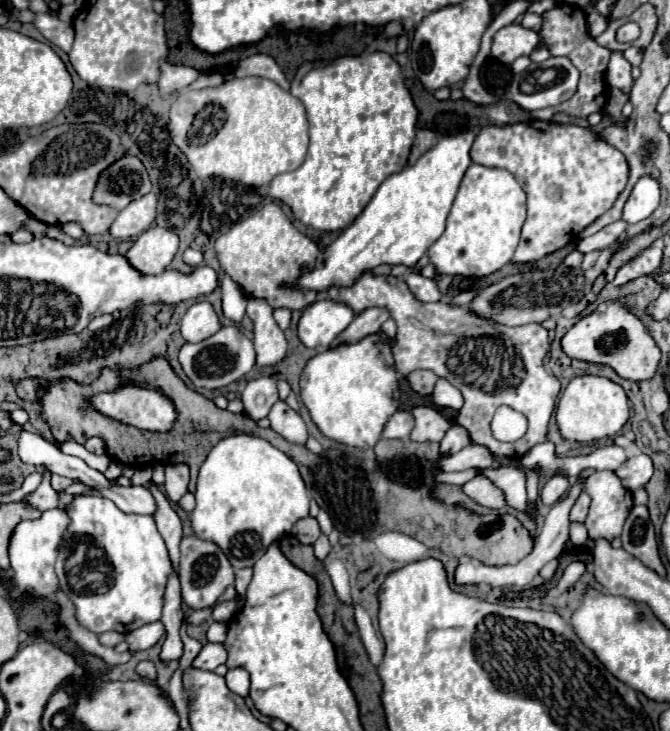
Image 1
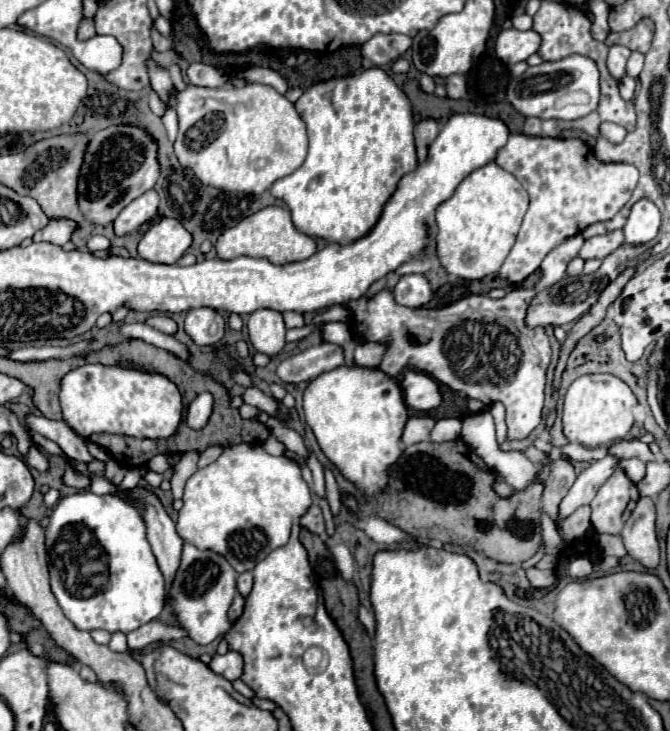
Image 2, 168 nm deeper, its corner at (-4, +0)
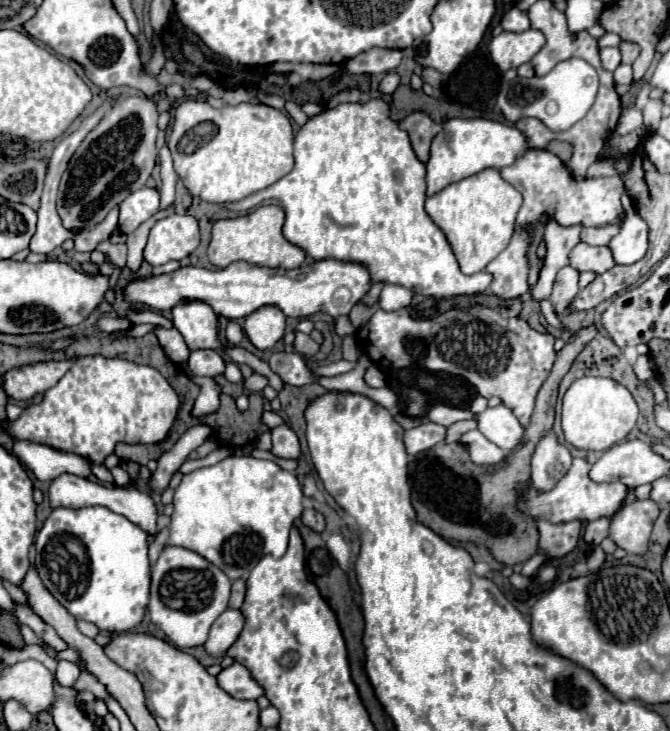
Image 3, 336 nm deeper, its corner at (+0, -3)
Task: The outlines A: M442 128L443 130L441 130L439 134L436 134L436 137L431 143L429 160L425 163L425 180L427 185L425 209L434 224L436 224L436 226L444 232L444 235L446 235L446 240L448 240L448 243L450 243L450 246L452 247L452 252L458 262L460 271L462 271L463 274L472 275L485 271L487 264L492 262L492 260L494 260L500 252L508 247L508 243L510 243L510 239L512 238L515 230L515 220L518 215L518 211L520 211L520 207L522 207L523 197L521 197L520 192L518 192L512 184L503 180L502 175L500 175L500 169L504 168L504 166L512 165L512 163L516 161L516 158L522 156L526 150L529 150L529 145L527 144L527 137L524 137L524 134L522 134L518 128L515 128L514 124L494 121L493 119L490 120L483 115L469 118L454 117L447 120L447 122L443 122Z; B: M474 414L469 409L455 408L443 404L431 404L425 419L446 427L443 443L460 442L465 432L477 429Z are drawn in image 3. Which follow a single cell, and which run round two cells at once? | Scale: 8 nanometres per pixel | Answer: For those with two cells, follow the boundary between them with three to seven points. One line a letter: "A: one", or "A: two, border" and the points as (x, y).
A: two, border (499, 171), (493, 167), (485, 167), (476, 173), (453, 181), (427, 197)
B: two, border (473, 419), (453, 421), (446, 427)

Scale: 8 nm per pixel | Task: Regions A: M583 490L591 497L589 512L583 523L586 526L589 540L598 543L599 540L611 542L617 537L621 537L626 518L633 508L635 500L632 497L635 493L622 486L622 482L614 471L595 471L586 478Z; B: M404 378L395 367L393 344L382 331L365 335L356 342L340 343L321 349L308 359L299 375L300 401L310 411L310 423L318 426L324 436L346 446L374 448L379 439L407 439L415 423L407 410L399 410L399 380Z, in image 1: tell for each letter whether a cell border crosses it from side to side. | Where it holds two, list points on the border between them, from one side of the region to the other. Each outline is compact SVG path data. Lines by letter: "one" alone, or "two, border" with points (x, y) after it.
A: one
B: two, border (398, 410), (383, 425), (380, 431), (381, 437)

